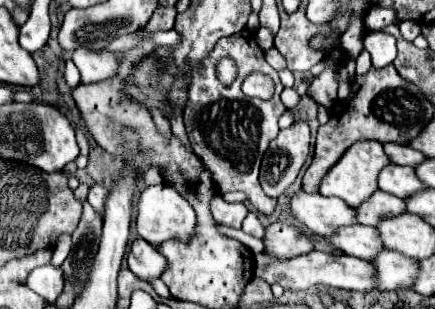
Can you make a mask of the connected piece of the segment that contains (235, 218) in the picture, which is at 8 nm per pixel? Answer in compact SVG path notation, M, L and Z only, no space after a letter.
M215 193L213 201L209 205L211 205L213 219L217 223L241 229L241 223L243 223L243 219L247 215L247 209L245 209L243 203L227 203L219 193Z

